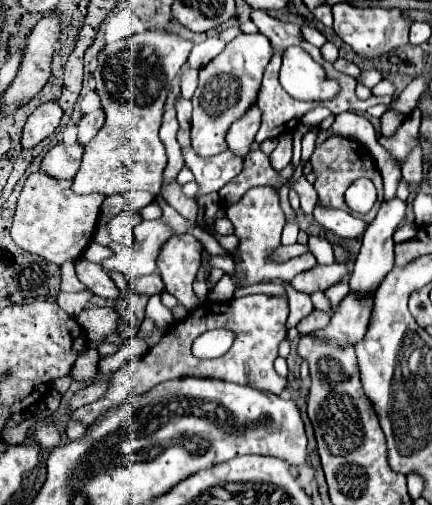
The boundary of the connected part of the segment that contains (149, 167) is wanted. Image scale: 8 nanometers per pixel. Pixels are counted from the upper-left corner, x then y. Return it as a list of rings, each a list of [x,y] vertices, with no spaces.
[[[143,31],[133,33],[127,39],[105,45],[99,53],[97,69],[93,73],[97,83],[97,95],[101,97],[101,109],[105,111],[105,125],[99,133],[85,145],[85,153],[81,159],[81,167],[73,177],[73,191],[77,195],[101,193],[105,197],[127,193],[127,191],[149,191],[157,195],[161,191],[161,175],[167,165],[165,145],[159,139],[159,127],[163,121],[163,107],[169,93],[169,87],[185,65],[193,43],[169,33],[169,31]]]

